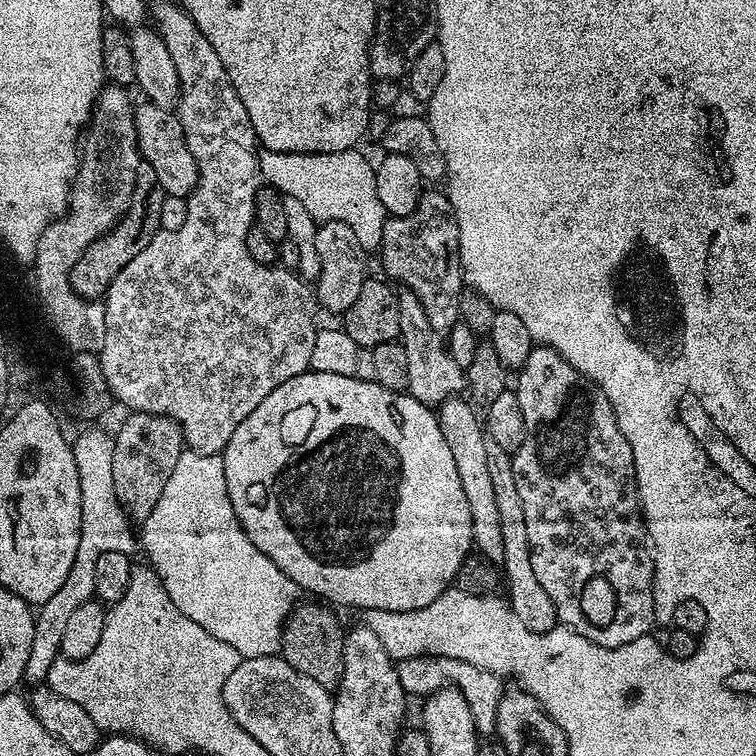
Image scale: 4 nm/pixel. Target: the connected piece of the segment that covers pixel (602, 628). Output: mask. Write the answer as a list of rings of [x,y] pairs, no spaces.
[[[534,346],[524,365],[515,373],[514,391],[524,419],[522,446],[518,446],[518,450],[512,453],[514,487],[518,490],[518,499],[522,501],[522,518],[526,522],[530,566],[534,566],[534,575],[538,578],[542,590],[546,590],[550,602],[554,602],[557,621],[563,627],[582,634],[582,638],[590,638],[590,642],[607,648],[626,646],[638,638],[649,635],[653,631],[651,628],[654,627],[656,619],[655,600],[652,593],[652,557],[645,544],[646,529],[642,519],[640,496],[636,493],[634,454],[630,450],[630,442],[626,442],[622,430],[618,430],[616,415],[606,394],[602,394],[592,381],[587,380],[578,370],[574,370],[574,366],[570,366],[570,362],[562,358],[562,354],[543,346]]]

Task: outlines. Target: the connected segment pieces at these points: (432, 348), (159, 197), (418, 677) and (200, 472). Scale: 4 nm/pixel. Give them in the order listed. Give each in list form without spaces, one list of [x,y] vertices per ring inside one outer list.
[[[407,290],[399,293],[400,298],[400,345],[406,350],[406,375],[410,382],[407,393],[418,402],[429,406],[439,406],[451,396],[463,393],[466,388],[465,369],[450,358],[445,337],[430,326],[430,318],[426,318],[426,310],[422,310],[422,302],[413,292]]]
[[[141,160],[136,171],[136,181],[132,191],[132,201],[128,203],[128,211],[112,227],[111,232],[98,237],[94,242],[90,242],[90,246],[86,246],[86,250],[80,255],[78,262],[74,262],[70,270],[72,288],[79,296],[85,296],[87,300],[97,300],[103,297],[116,275],[126,266],[126,262],[130,262],[134,254],[150,246],[157,232],[161,231],[159,215],[164,196],[162,186],[158,182],[158,174],[154,174],[150,162]]]
[[[441,656],[406,658],[396,664],[396,669],[398,682],[402,682],[404,691],[409,697],[427,698],[433,692],[443,688],[457,688],[462,698],[470,702],[477,733],[484,738],[491,737],[495,733],[498,706],[506,691],[505,681],[501,677],[495,676],[490,670],[478,670],[478,666],[470,666],[470,662],[458,662],[458,658],[442,658]]]
[[[185,450],[170,470],[162,498],[154,505],[154,510],[142,522],[140,540],[144,543],[147,563],[156,571],[170,602],[186,614],[193,622],[198,622],[203,630],[232,646],[246,660],[275,656],[280,652],[280,639],[284,633],[284,622],[297,603],[298,589],[294,581],[286,578],[278,566],[240,529],[234,506],[226,490],[224,462],[219,455],[198,454]]]

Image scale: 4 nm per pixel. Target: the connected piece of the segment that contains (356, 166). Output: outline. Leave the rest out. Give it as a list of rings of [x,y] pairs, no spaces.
[[[261,147],[256,157],[260,163],[261,177],[284,196],[298,198],[298,202],[310,210],[317,222],[346,222],[346,226],[354,230],[360,244],[379,245],[385,217],[380,213],[381,206],[375,193],[373,161],[368,161],[360,150],[307,153],[275,152]]]

